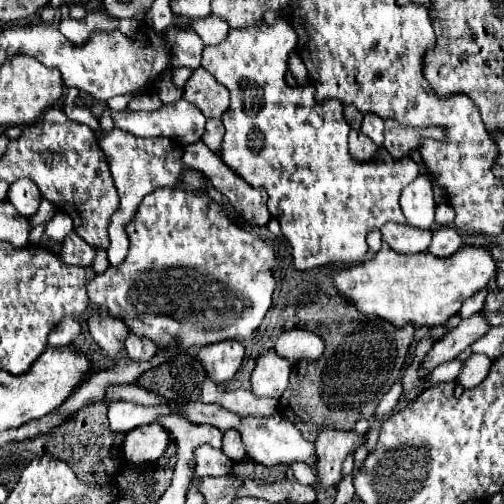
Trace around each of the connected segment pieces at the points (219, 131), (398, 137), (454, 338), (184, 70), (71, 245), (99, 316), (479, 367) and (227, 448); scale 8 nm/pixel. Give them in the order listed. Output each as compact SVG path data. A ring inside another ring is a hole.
M208 118L206 120L206 132L202 136L202 142L212 150L212 152L220 152L220 144L222 144L222 136L224 136L224 126L220 118Z
M386 122L386 130L384 130L384 148L388 150L388 154L392 158L402 158L402 156L410 156L410 152L420 148L420 138L434 138L434 140L444 140L444 130L442 126L428 126L426 130L414 130L408 126L400 126L400 124L392 124Z
M480 312L468 320L462 320L458 328L444 334L444 338L440 338L434 344L434 350L430 350L430 354L426 354L426 362L422 362L424 370L420 370L420 378L430 374L436 366L440 366L448 360L454 360L462 350L466 350L474 340L478 340L486 332L488 332L486 316L482 316Z
M176 67L172 71L172 81L174 84L180 87L184 87L187 80L192 75L193 70L187 68L187 67Z
M74 230L66 236L66 240L62 240L60 258L66 264L90 266L94 262L94 256L96 256L96 250L92 250L90 244L82 242L82 238L78 238L78 234L74 234Z
M106 312L92 314L88 318L88 330L108 358L120 356L120 352L124 350L124 340L130 332L120 318L114 318Z
M470 354L466 360L464 360L464 366L456 378L456 382L470 390L470 388L476 388L478 384L482 384L482 380L486 378L488 370L490 370L490 364L492 360L486 356L486 354Z
M228 430L224 432L224 454L232 460L232 462L240 462L240 460L246 460L246 450L244 450L244 444L240 440L240 434L236 430Z

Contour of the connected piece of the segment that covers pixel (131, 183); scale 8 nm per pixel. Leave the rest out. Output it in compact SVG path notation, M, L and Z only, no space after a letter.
M74 104L65 109L65 114L70 120L86 124L96 132L100 138L100 148L104 156L108 158L108 166L112 166L112 178L120 196L120 206L116 214L112 216L112 224L110 224L108 262L110 266L118 266L128 254L128 236L124 232L124 226L130 222L130 218L134 218L142 198L156 188L164 188L164 186L176 188L182 182L182 174L184 170L188 170L188 166L182 162L182 146L178 146L176 142L170 142L170 138L136 138L116 128L112 132L101 132L99 121L87 106Z

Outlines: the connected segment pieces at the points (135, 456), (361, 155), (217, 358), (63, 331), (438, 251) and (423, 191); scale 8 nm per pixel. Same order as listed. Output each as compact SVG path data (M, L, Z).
M144 424L130 430L124 438L124 460L142 466L156 462L168 448L168 432L162 424Z
M352 130L350 132L350 152L354 154L354 158L358 158L362 162L370 162L370 160L374 160L378 146L374 142L370 142L370 138L364 136L360 130Z
M226 340L216 342L214 346L202 346L198 352L198 360L204 364L208 376L216 384L232 380L242 364L242 358L244 358L244 346L238 340Z
M66 316L62 318L62 322L58 322L58 326L50 332L48 336L48 346L60 348L60 346L70 346L76 336L80 334L80 322L74 316Z
M440 228L432 234L432 244L428 252L438 258L446 258L452 256L460 246L462 246L462 238L454 228Z
M418 176L414 182L410 182L402 190L400 206L408 224L428 230L434 224L434 210L436 210L430 178Z

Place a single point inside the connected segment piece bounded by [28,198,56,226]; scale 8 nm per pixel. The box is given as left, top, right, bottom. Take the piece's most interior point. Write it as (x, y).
(47, 210)

